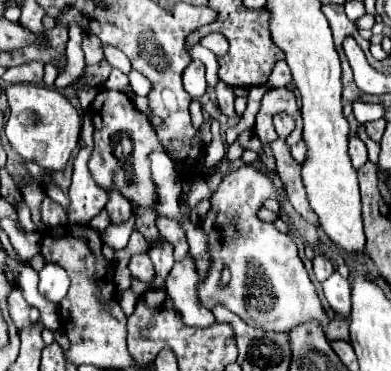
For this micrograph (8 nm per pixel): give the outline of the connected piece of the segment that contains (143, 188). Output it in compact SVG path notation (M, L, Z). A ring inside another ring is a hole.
M100 90L94 104L90 106L92 120L94 120L94 150L88 160L88 168L92 178L104 190L118 188L134 206L136 206L136 230L144 234L144 238L152 244L154 238L160 238L156 228L156 210L154 198L156 190L150 180L150 160L148 154L152 150L162 150L156 132L150 124L148 116L142 116L134 102L118 90Z

